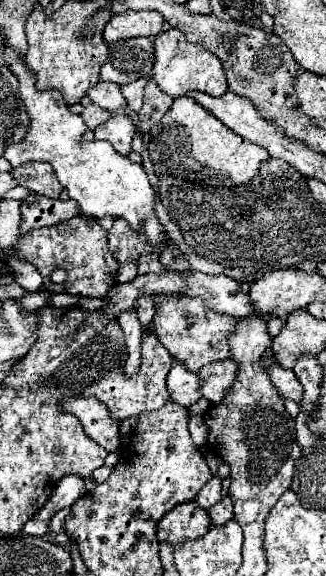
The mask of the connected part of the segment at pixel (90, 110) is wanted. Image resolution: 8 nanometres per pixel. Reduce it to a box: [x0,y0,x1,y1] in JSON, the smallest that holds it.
[81,105,109,131]

